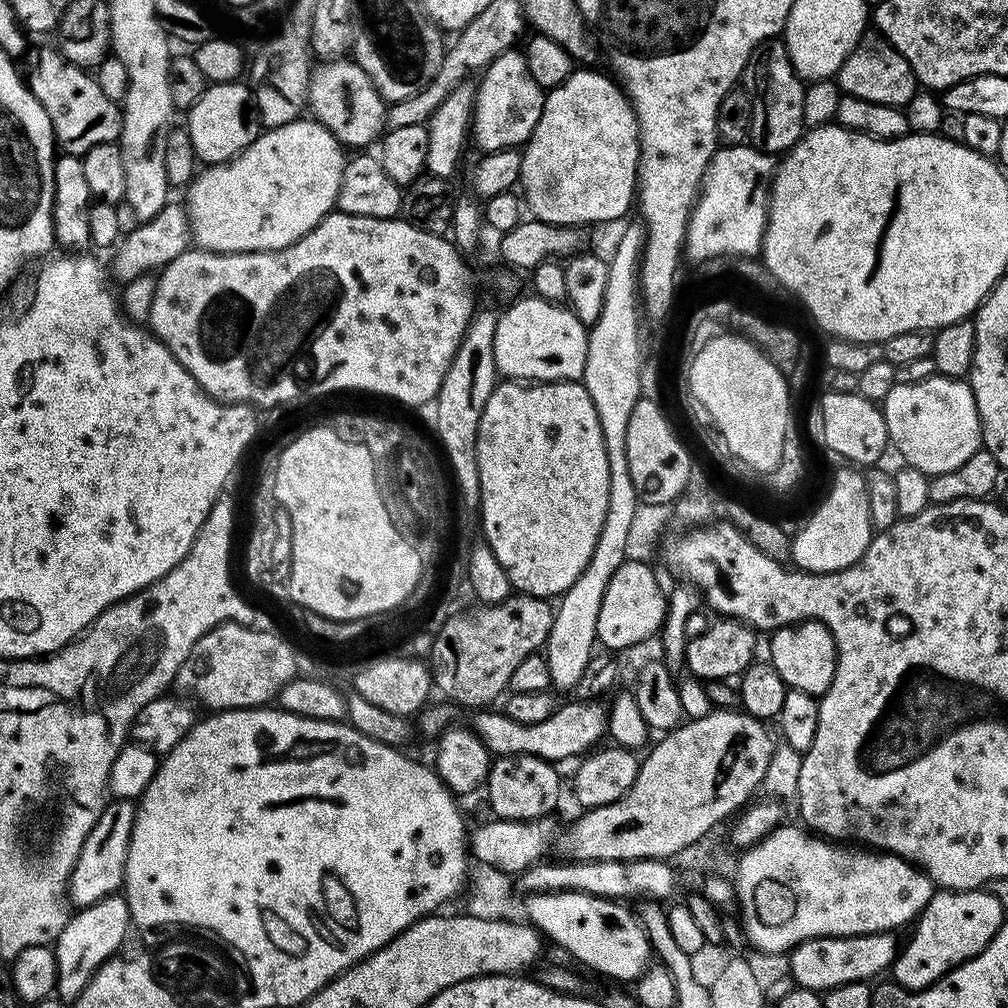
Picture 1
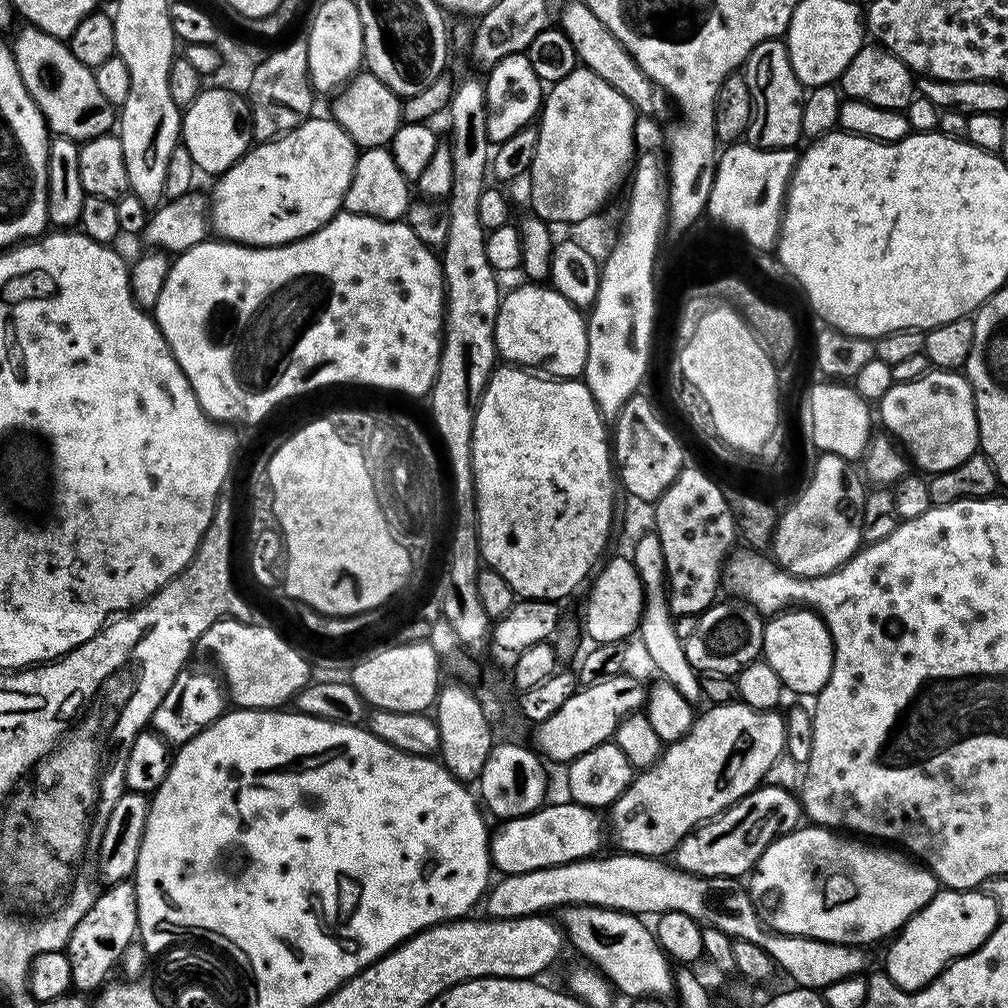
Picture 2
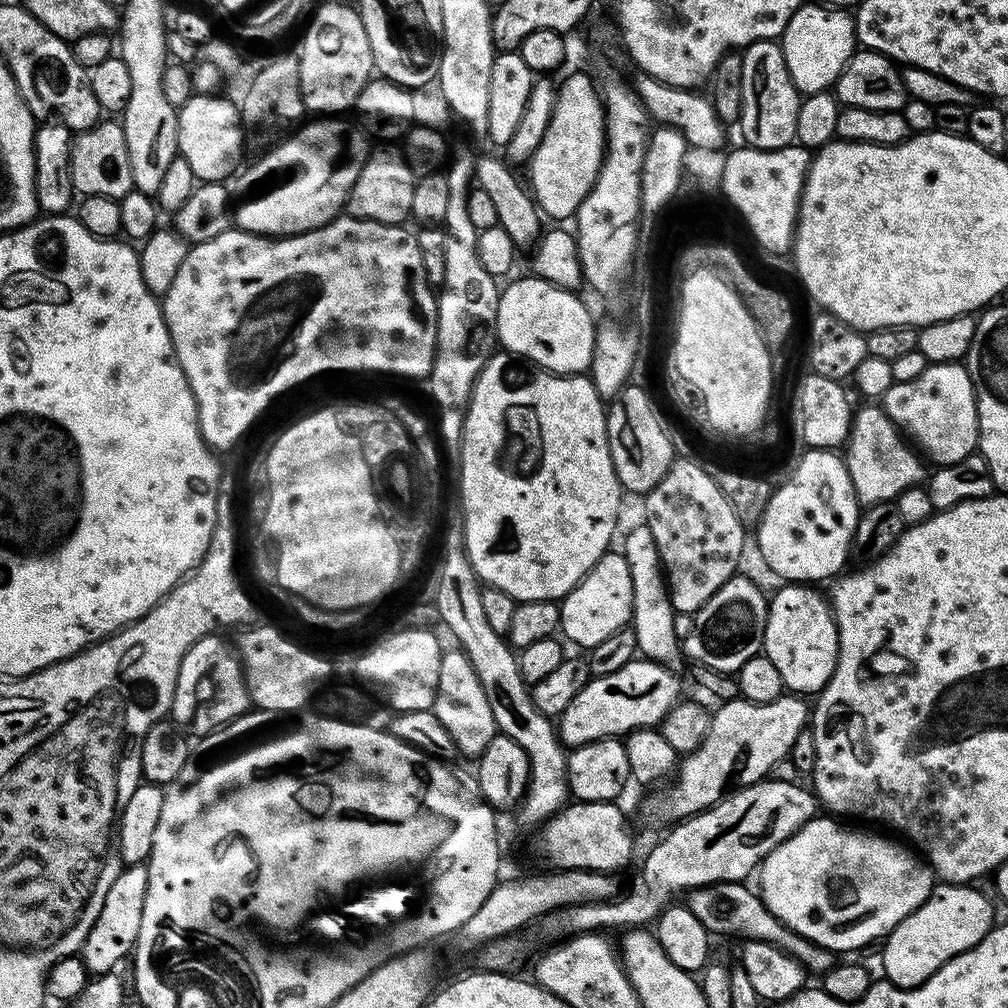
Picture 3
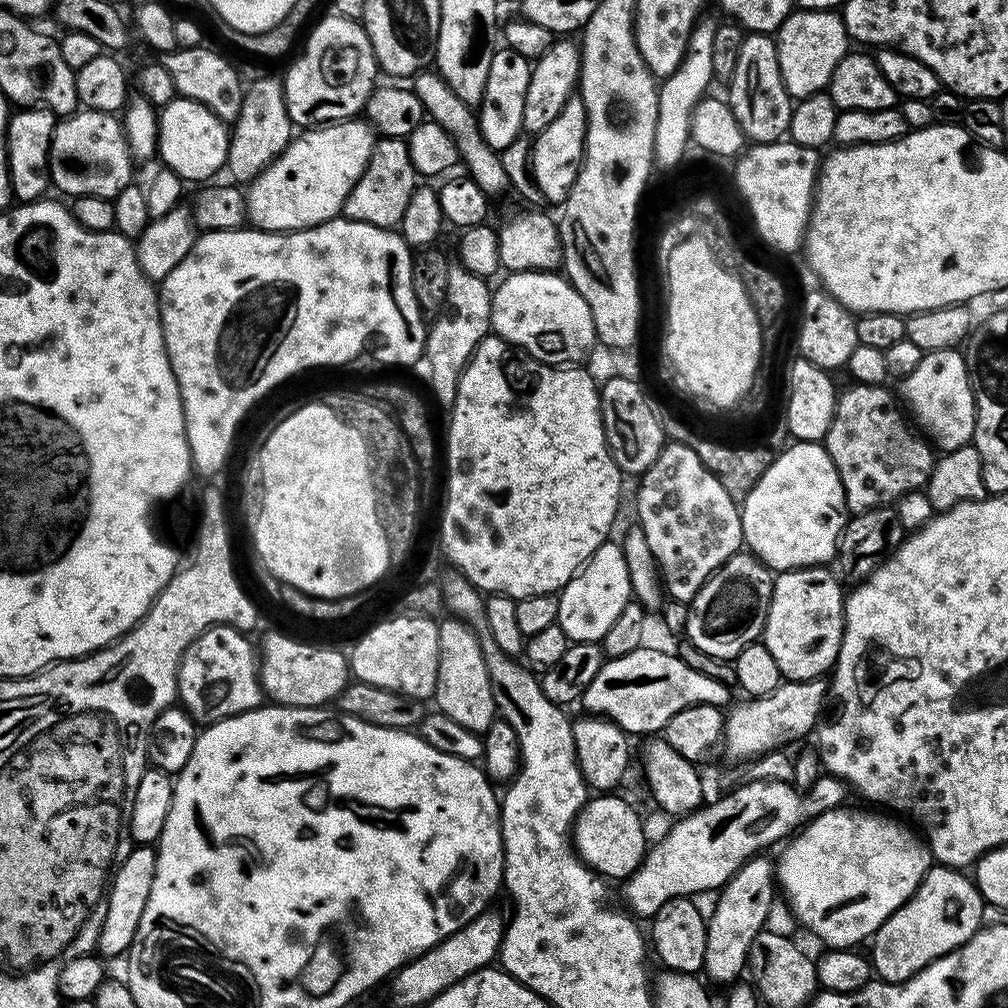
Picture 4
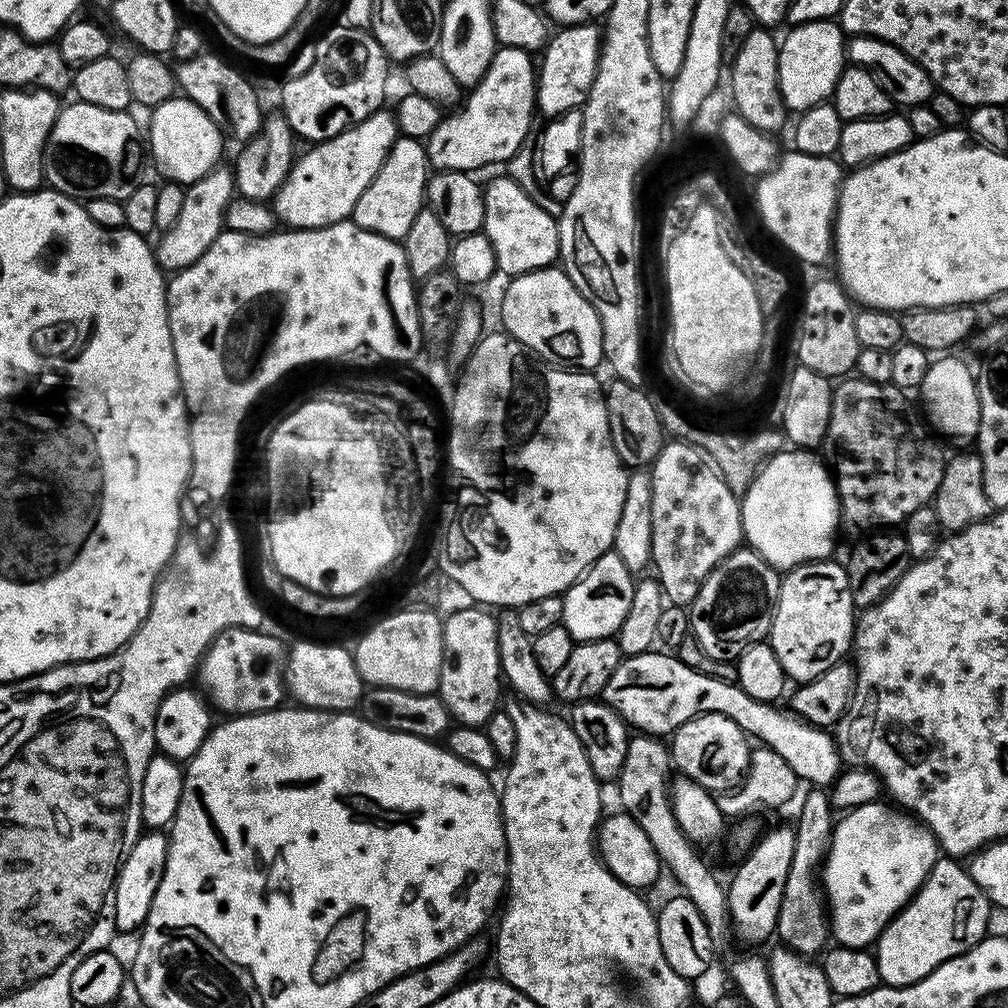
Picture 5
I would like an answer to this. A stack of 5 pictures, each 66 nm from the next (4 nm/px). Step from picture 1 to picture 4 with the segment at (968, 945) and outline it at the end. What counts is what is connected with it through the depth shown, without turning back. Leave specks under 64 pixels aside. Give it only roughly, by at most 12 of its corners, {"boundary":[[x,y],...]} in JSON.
{"boundary":[[936,866],[882,929],[874,968],[905,984],[981,931],[986,901]]}

